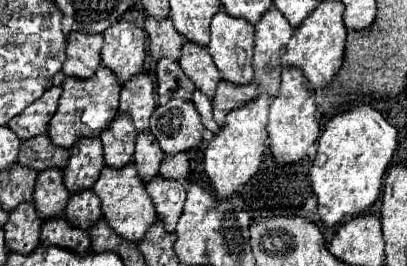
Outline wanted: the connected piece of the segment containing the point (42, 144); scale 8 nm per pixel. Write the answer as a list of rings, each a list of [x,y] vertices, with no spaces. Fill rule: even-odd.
[[[35,136],[25,140],[19,150],[19,164],[33,168],[35,172],[43,172],[47,168],[65,168],[69,160],[69,150],[57,148],[51,144],[49,136]]]

